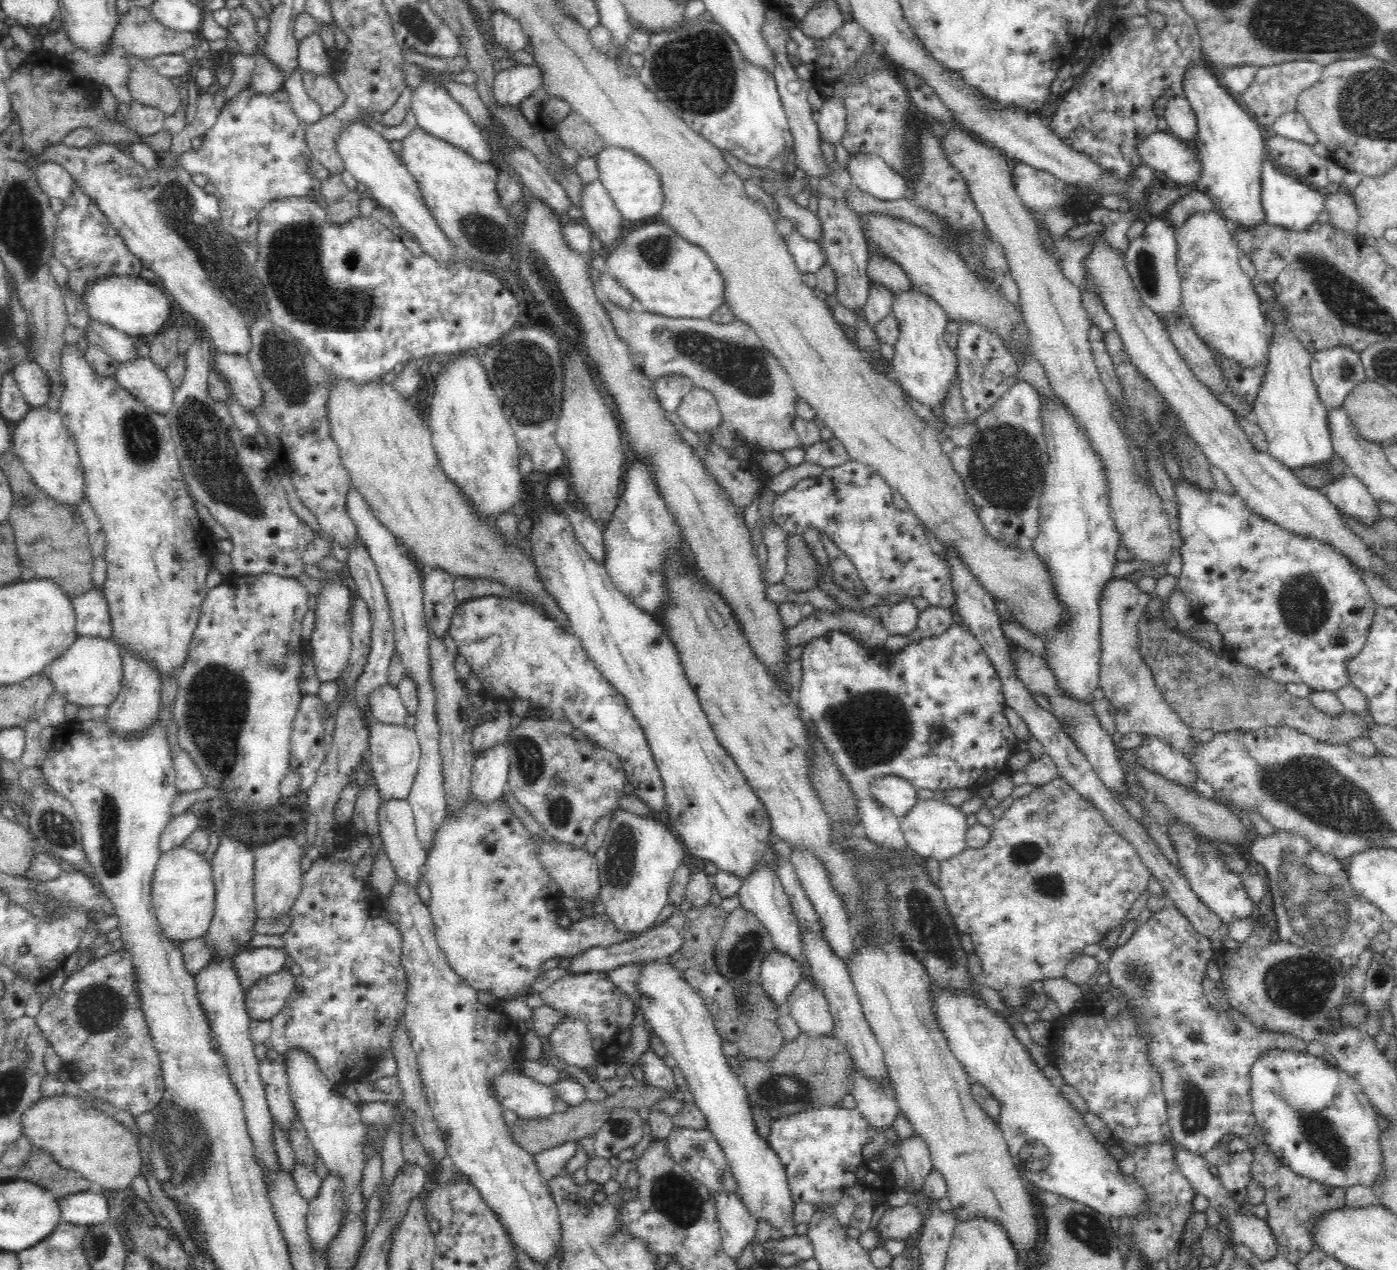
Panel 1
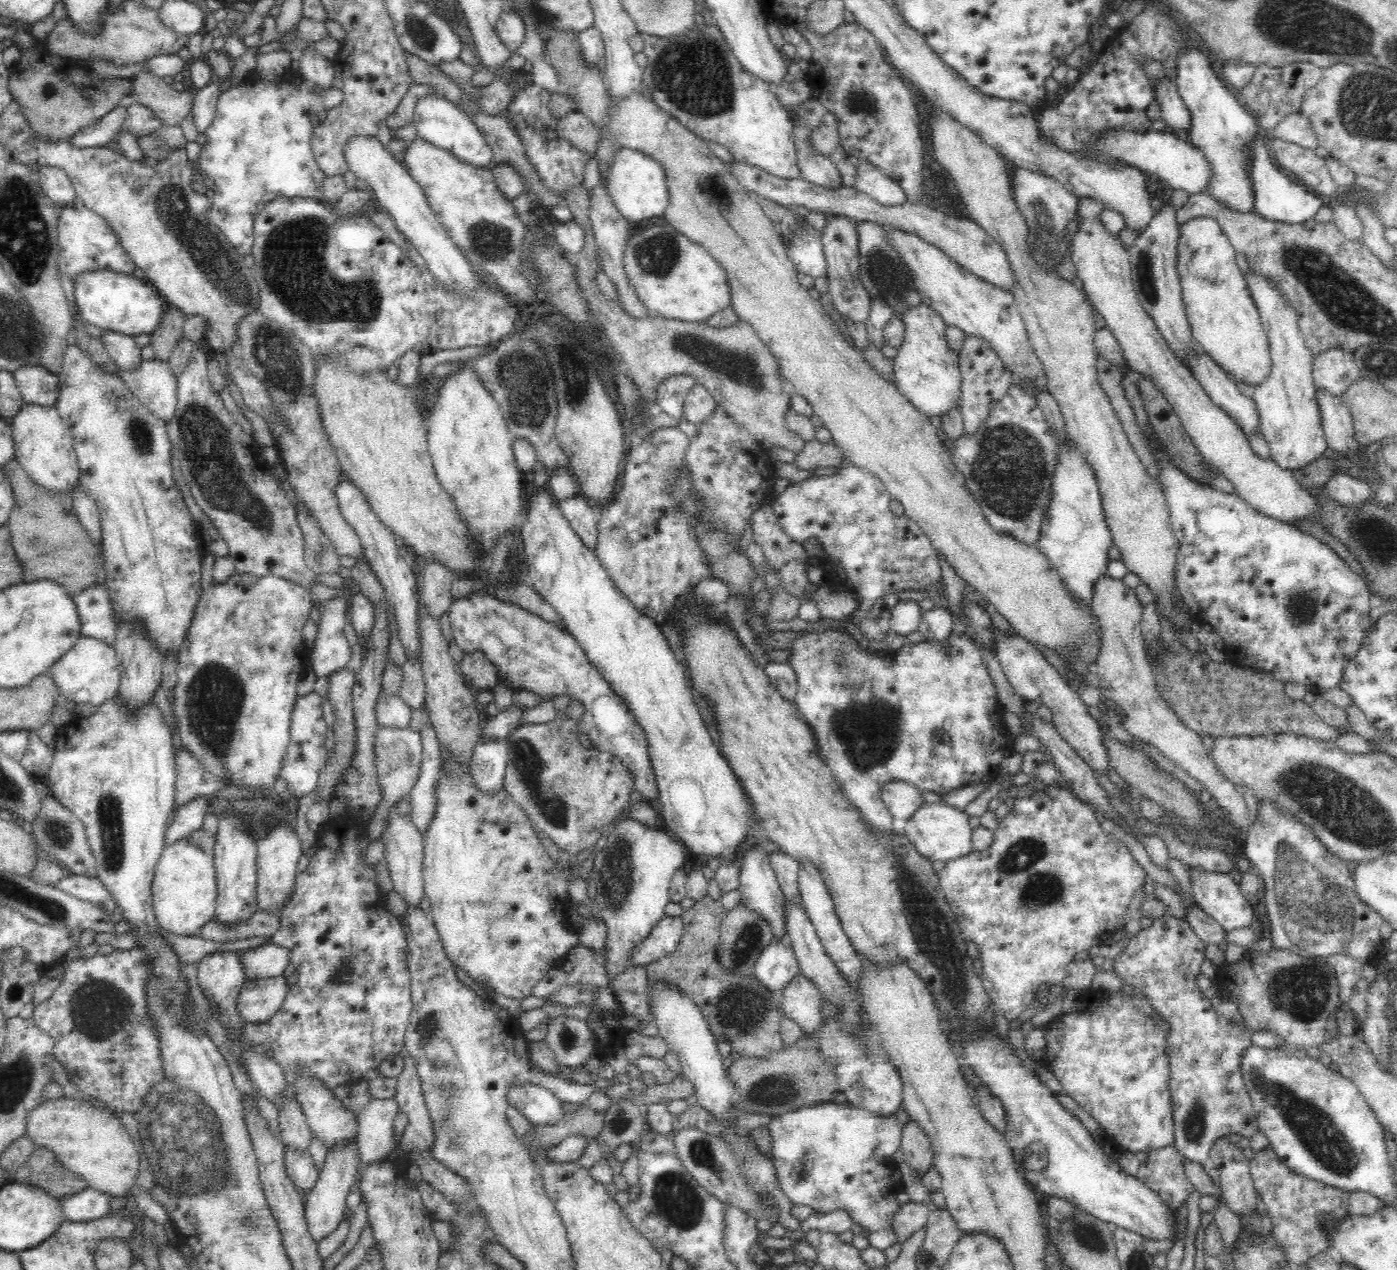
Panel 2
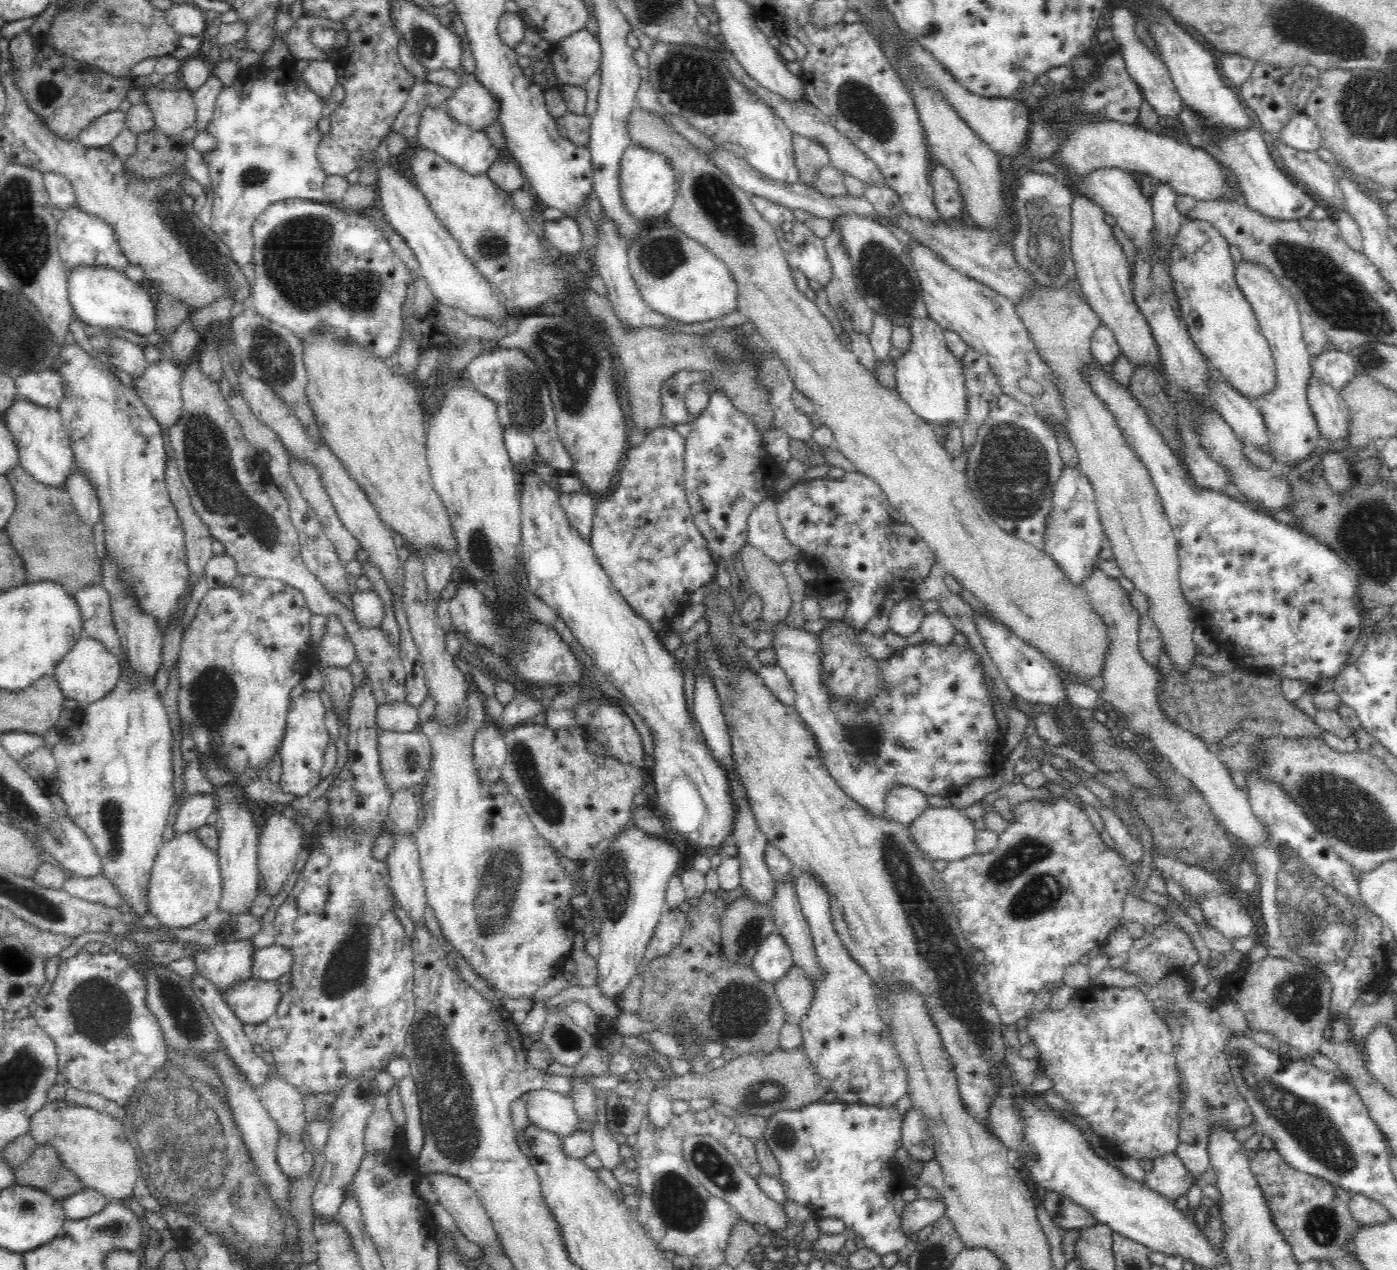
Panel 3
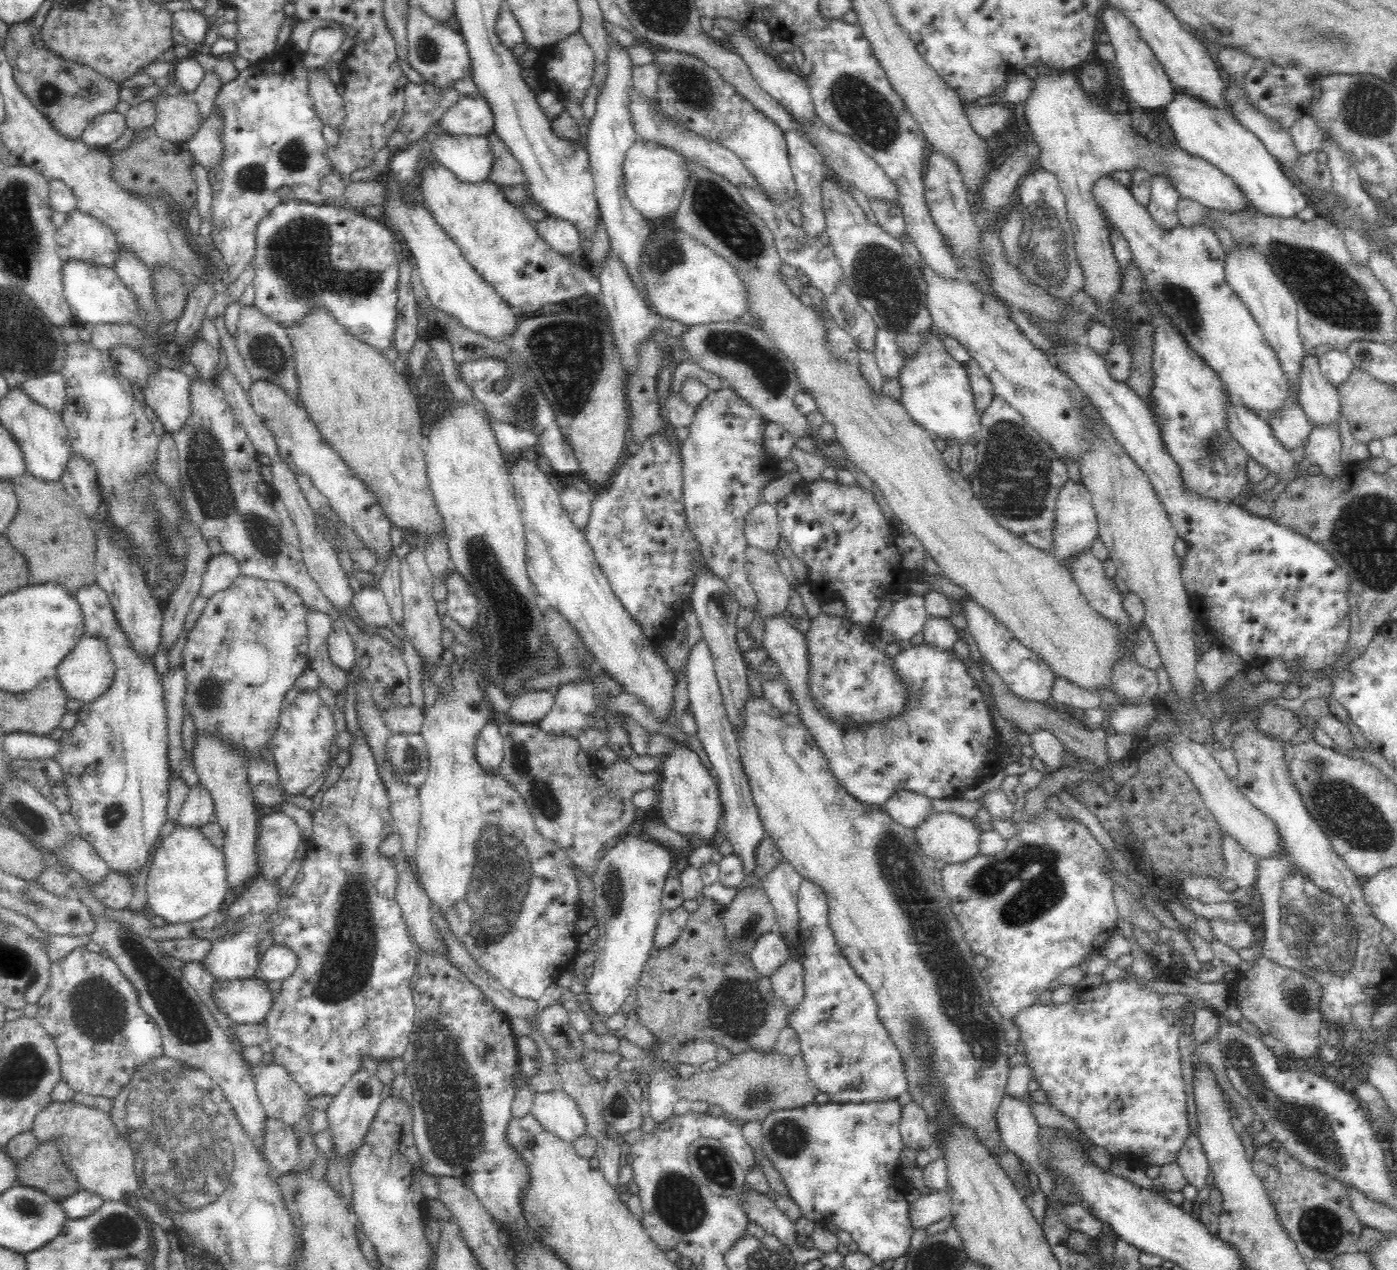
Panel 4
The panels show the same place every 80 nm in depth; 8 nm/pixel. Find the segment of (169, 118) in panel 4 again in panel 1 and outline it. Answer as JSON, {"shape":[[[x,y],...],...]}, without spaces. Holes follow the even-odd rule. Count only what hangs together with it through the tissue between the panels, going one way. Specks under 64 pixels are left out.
{"shape":[[[132,59],[131,66],[133,66],[133,69],[130,71],[128,77],[128,88],[131,97],[140,104],[158,108],[158,110],[164,113],[165,117],[172,116],[183,107],[183,100],[178,94],[177,86],[174,85],[168,77],[160,75],[160,73],[154,69],[154,65],[150,65],[150,61],[150,59]]]}

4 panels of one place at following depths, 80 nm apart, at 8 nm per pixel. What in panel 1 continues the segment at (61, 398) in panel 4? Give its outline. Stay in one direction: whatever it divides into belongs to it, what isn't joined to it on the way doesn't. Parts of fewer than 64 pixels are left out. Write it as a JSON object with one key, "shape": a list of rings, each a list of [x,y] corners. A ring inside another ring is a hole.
{"shape":[[[22,361],[12,371],[20,393],[29,405],[47,404],[52,396],[51,380],[36,361]]]}

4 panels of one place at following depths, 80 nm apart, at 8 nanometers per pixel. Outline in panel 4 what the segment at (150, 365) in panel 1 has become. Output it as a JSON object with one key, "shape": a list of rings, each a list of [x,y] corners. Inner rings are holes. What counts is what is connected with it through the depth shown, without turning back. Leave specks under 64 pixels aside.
{"shape":[[[162,367],[147,380],[148,386],[143,389],[148,410],[155,412],[168,432],[175,433],[184,428],[192,412],[190,377],[183,371]]]}

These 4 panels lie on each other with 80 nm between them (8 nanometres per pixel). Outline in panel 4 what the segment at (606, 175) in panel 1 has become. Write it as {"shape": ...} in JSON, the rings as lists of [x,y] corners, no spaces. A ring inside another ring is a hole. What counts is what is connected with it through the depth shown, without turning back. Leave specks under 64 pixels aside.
{"shape":[[[636,140],[623,162],[625,193],[632,206],[647,220],[670,215],[682,202],[687,187],[689,168],[686,159],[673,149],[652,141]]]}

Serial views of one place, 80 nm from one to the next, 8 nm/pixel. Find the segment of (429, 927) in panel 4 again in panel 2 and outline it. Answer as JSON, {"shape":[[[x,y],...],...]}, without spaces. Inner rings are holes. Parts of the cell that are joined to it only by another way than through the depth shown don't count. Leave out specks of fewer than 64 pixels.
{"shape":[[[388,810],[387,827],[382,833],[381,840],[385,846],[384,856],[392,880],[392,890],[404,898],[408,907],[419,907],[425,895],[422,873],[424,851],[421,832],[411,818],[407,818],[407,816],[403,818],[403,816]]]}

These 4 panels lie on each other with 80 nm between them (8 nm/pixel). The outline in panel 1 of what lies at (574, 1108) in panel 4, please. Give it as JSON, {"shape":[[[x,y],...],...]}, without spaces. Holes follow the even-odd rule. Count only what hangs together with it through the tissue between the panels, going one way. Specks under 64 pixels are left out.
{"shape":[[[523,1072],[500,1073],[493,1080],[500,1104],[513,1110],[520,1119],[543,1119],[554,1114],[554,1094],[548,1085]]]}

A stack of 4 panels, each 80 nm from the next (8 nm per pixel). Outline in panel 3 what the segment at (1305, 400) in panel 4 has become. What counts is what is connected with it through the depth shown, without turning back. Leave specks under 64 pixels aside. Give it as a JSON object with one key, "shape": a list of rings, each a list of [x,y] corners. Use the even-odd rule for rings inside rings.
{"shape":[[[1312,372],[1308,378],[1306,395],[1310,411],[1323,438],[1342,440],[1349,434],[1350,413],[1340,392],[1330,387],[1324,380],[1313,376]]]}

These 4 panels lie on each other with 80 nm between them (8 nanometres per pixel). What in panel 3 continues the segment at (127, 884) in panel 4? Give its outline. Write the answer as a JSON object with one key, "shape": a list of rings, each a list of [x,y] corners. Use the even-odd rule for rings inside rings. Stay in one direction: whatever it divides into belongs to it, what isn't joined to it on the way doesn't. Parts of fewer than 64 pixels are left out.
{"shape":[[[103,875],[96,878],[79,877],[78,880],[70,878],[64,882],[63,889],[72,896],[108,907],[119,908],[125,902],[116,885],[112,885]]]}

